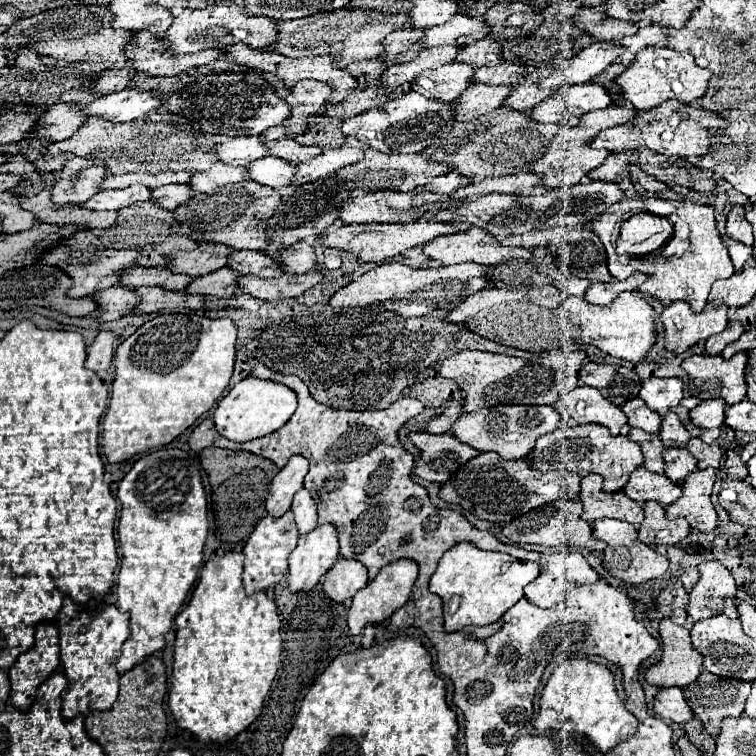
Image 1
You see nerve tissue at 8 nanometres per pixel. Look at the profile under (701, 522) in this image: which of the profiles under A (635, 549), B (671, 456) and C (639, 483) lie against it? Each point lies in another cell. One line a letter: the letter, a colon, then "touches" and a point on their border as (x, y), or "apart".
A: apart
B: touches (688, 475)
C: touches (677, 498)

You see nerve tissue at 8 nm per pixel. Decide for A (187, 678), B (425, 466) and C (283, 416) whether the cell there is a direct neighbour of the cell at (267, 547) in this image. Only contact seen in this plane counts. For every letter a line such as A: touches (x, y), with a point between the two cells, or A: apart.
A: touches (242, 579)
B: apart
C: apart

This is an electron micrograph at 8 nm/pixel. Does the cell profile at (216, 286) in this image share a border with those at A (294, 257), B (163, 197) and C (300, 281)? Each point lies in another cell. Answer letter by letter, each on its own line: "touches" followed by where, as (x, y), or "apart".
A: apart
B: apart
C: touches (237, 283)

